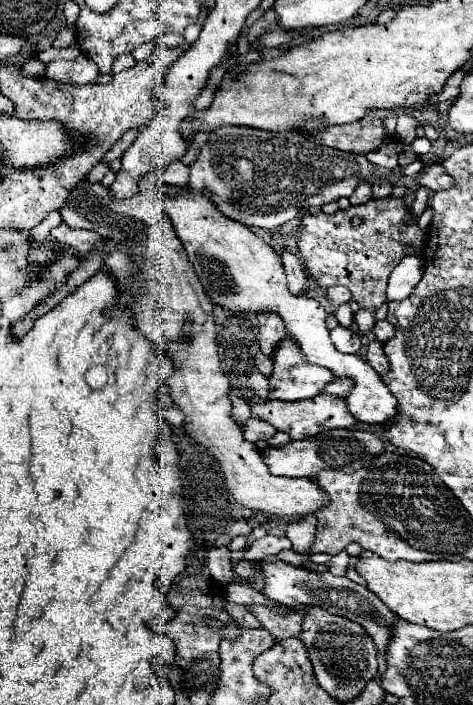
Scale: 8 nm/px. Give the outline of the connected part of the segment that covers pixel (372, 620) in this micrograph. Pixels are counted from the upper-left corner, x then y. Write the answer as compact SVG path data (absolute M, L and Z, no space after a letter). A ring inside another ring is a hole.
M266 558L262 562L254 562L254 564L244 564L238 562L234 566L234 572L244 578L250 580L250 574L254 570L262 570L262 574L266 576L266 586L264 586L264 596L278 600L282 604L288 606L326 606L326 610L330 614L338 614L344 616L356 624L360 624L366 634L372 638L372 642L376 644L376 650L386 658L388 654L388 646L392 640L392 632L394 632L394 624L398 622L398 614L394 614L380 598L376 598L374 592L370 592L366 586L360 586L348 578L338 578L330 572L318 574L312 570L304 570L304 568L296 568L296 566L288 566L284 562L280 562L278 558Z

